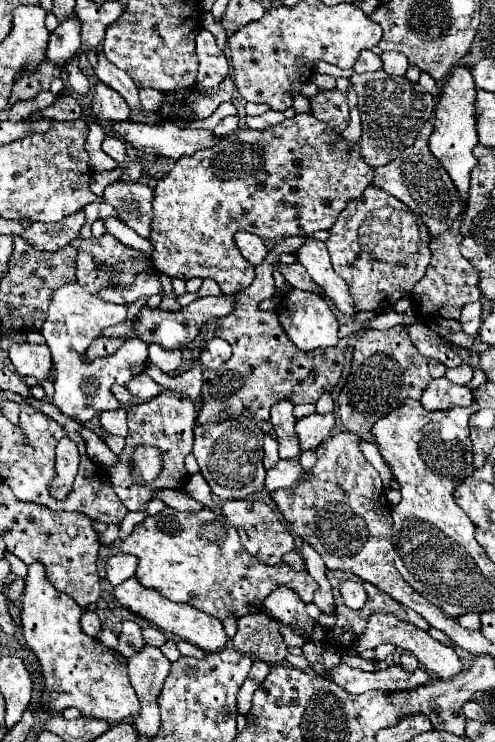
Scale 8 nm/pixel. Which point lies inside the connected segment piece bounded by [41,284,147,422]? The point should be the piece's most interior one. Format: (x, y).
(75, 318)

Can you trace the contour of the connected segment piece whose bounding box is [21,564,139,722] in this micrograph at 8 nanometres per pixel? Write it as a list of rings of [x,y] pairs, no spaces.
[[[29,566],[21,624],[25,644],[37,656],[43,678],[39,708],[49,712],[77,708],[85,716],[107,722],[135,718],[139,714],[139,700],[127,678],[127,660],[117,650],[103,646],[97,638],[83,634],[79,626],[81,614],[83,608],[79,608],[73,598],[67,598],[67,594],[55,590],[47,582],[43,566]]]

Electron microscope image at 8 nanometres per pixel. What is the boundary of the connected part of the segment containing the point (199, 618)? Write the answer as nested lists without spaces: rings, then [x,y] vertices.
[[[129,578],[123,584],[115,586],[113,596],[117,600],[117,606],[121,606],[121,608],[125,608],[125,610],[149,620],[159,630],[171,632],[175,636],[181,636],[181,640],[187,640],[187,642],[203,648],[205,652],[223,650],[227,646],[227,642],[229,642],[221,620],[211,618],[209,614],[203,614],[203,612],[199,612],[199,610],[195,610],[191,606],[183,606],[183,604],[171,602],[171,600],[165,600],[161,594],[155,594],[155,590],[143,590],[143,586],[139,586],[139,582],[135,582],[135,578]]]

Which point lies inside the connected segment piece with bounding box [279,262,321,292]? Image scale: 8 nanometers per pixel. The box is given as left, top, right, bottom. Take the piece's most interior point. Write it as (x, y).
(294, 274)

